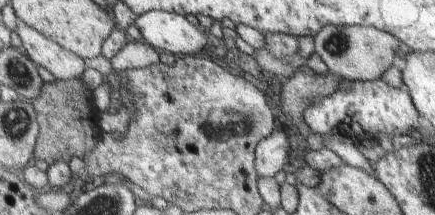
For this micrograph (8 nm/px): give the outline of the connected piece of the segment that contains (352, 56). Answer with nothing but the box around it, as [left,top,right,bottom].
[315,26,402,82]

